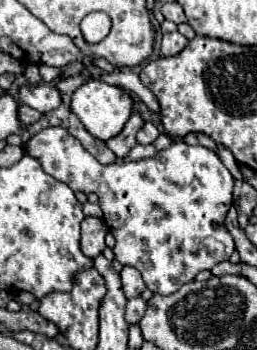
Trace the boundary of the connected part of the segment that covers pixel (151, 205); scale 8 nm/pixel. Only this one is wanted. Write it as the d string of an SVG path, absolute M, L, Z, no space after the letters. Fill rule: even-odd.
M50 127L50 129L44 129L44 131L36 133L36 135L28 141L26 153L30 153L34 159L38 159L38 161L42 163L42 169L44 169L48 175L52 175L54 179L66 183L72 191L82 191L82 193L86 193L86 195L88 195L88 193L96 193L96 195L98 195L100 207L102 207L102 211L104 211L104 223L108 225L110 233L116 237L116 245L114 245L114 255L116 255L116 259L118 259L122 265L136 267L136 269L140 271L140 275L142 275L146 287L148 287L152 293L170 295L170 293L178 291L184 283L194 281L194 277L196 277L200 271L212 269L212 267L218 265L220 261L226 261L226 259L232 255L232 251L234 251L234 239L232 239L232 235L228 233L228 229L226 229L226 225L224 225L226 211L228 211L228 207L232 205L232 187L234 187L234 179L232 179L230 171L222 165L220 157L218 157L214 151L210 151L210 149L206 149L206 147L202 147L202 145L196 145L196 147L194 147L194 145L186 145L182 139L176 139L176 141L172 141L172 145L170 145L168 149L158 151L156 157L140 159L140 161L128 161L128 163L100 165L100 163L80 145L80 141L78 141L76 137L72 137L66 129L62 129L62 127Z

